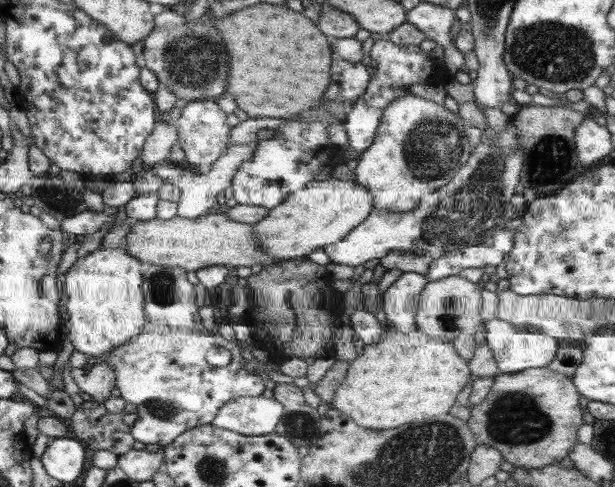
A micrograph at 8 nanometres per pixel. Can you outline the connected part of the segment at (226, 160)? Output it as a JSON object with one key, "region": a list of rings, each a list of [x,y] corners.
{"region":[[[257,141],[247,145],[235,144],[227,147],[222,156],[219,156],[215,163],[211,164],[208,174],[191,173],[188,168],[181,168],[179,164],[173,164],[169,161],[157,163],[148,170],[158,176],[163,182],[173,185],[179,190],[179,201],[176,203],[176,215],[178,217],[197,218],[199,215],[205,215],[207,209],[216,204],[219,194],[231,186],[231,178],[235,176],[235,170],[239,164],[243,164],[243,160],[249,160]]]}

